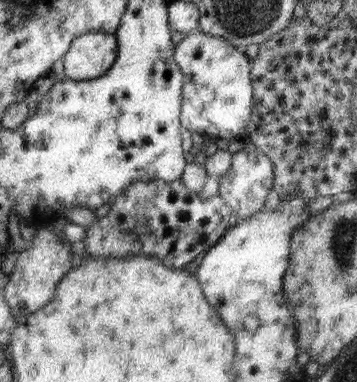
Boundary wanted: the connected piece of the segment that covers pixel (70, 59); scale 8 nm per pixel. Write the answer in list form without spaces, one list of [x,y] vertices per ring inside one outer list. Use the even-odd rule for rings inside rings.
[[[89,32],[78,37],[63,60],[65,78],[94,80],[106,75],[118,60],[118,40],[114,35]]]

